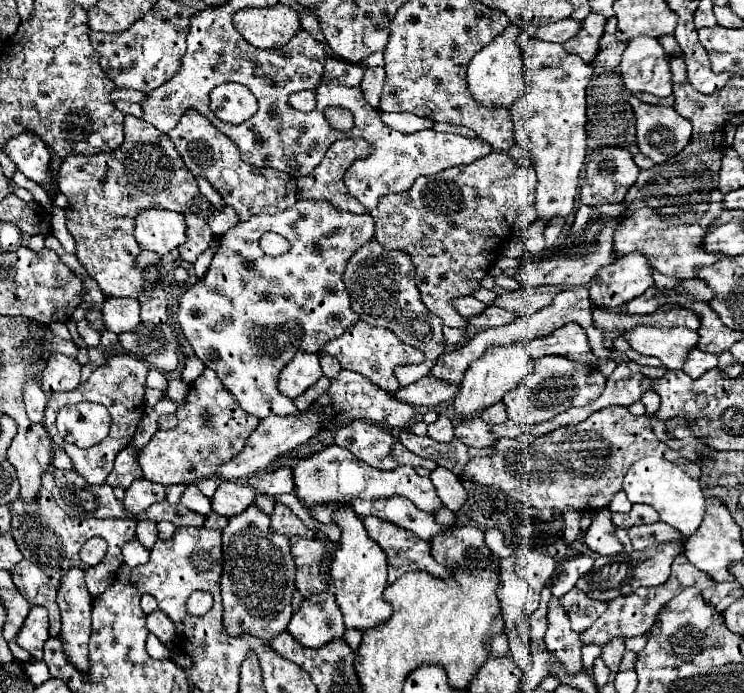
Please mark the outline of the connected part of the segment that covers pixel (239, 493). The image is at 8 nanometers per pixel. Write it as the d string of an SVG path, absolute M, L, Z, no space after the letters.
M222 481L212 497L212 509L218 515L232 517L242 513L256 497L256 491L248 485L238 485L232 481Z

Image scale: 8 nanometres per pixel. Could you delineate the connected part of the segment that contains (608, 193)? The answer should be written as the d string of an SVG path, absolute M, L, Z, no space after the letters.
M600 147L588 155L586 175L579 189L579 200L586 205L602 205L602 203L618 203L626 197L630 185L634 185L638 177L638 167L624 147Z

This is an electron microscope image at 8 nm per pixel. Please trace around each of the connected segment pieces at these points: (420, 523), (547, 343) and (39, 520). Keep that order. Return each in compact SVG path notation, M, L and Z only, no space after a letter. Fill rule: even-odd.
M386 497L382 501L354 501L352 509L360 517L376 515L416 533L422 539L432 539L446 529L438 525L430 513L422 513L412 501L406 501L406 497Z
M568 323L550 335L532 339L528 343L528 353L532 359L538 359L542 355L562 355L582 365L598 363L598 357L592 353L588 345L588 337L578 323Z
M46 471L42 475L42 489L38 493L36 503L26 503L22 499L10 503L10 509L14 513L10 533L24 555L24 559L10 573L12 573L12 581L18 587L18 591L32 605L42 605L48 609L50 635L56 637L60 633L60 623L62 623L58 617L58 603L56 603L58 581L62 573L68 573L72 567L82 569L86 573L86 585L88 585L92 599L98 597L98 593L104 593L110 585L114 585L116 571L124 563L122 545L126 545L128 541L136 537L138 523L132 519L72 519L56 505L52 497L52 487L54 487L54 477L50 471ZM94 535L100 535L108 541L108 551L106 551L106 557L98 565L88 567L80 561L78 553L80 553L80 547Z

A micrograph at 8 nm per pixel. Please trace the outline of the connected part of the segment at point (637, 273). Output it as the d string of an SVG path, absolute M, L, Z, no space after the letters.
M628 253L596 273L590 281L590 301L598 307L620 307L654 285L652 271L654 267L644 253Z

